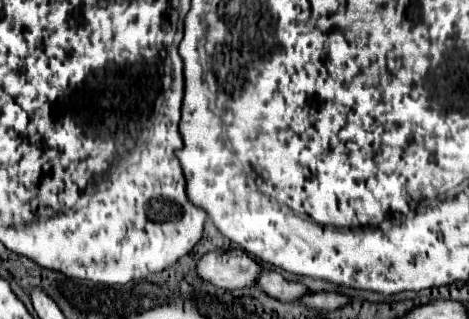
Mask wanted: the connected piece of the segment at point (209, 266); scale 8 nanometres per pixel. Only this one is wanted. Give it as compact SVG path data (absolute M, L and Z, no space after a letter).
M216 250L204 254L196 264L198 276L218 288L234 290L254 286L262 268L242 250Z

